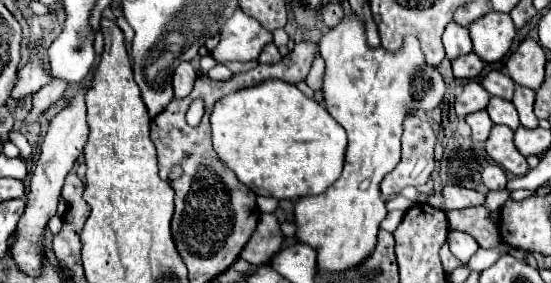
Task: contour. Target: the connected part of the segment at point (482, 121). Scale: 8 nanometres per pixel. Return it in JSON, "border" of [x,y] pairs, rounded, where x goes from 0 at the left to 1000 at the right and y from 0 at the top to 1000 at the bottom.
{"border":[[[882,392],[853,399],[853,406],[846,413],[846,435],[857,449],[857,491],[860,491],[864,505],[878,505],[878,498],[886,491],[886,477],[889,477],[893,442],[897,442],[897,435],[889,428],[889,413],[886,413]]]}

